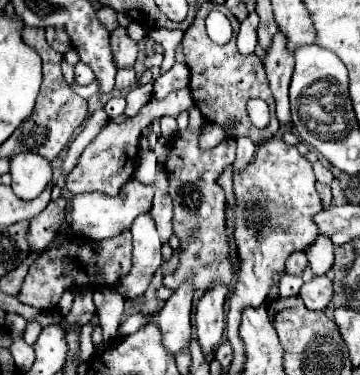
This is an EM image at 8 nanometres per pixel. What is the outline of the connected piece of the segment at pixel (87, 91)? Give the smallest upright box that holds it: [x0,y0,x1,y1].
[71,79,99,99]

